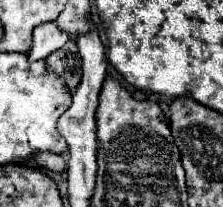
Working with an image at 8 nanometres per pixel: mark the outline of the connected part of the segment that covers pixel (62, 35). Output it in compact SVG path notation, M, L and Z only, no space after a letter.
M55 23L37 25L33 29L33 47L29 51L29 61L43 61L51 55L51 51L61 49L67 43L67 33L61 31Z

